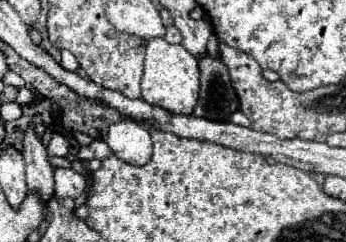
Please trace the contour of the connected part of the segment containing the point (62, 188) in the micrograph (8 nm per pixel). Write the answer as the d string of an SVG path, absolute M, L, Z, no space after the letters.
M55 169L55 195L77 199L87 189L85 177L73 169Z

